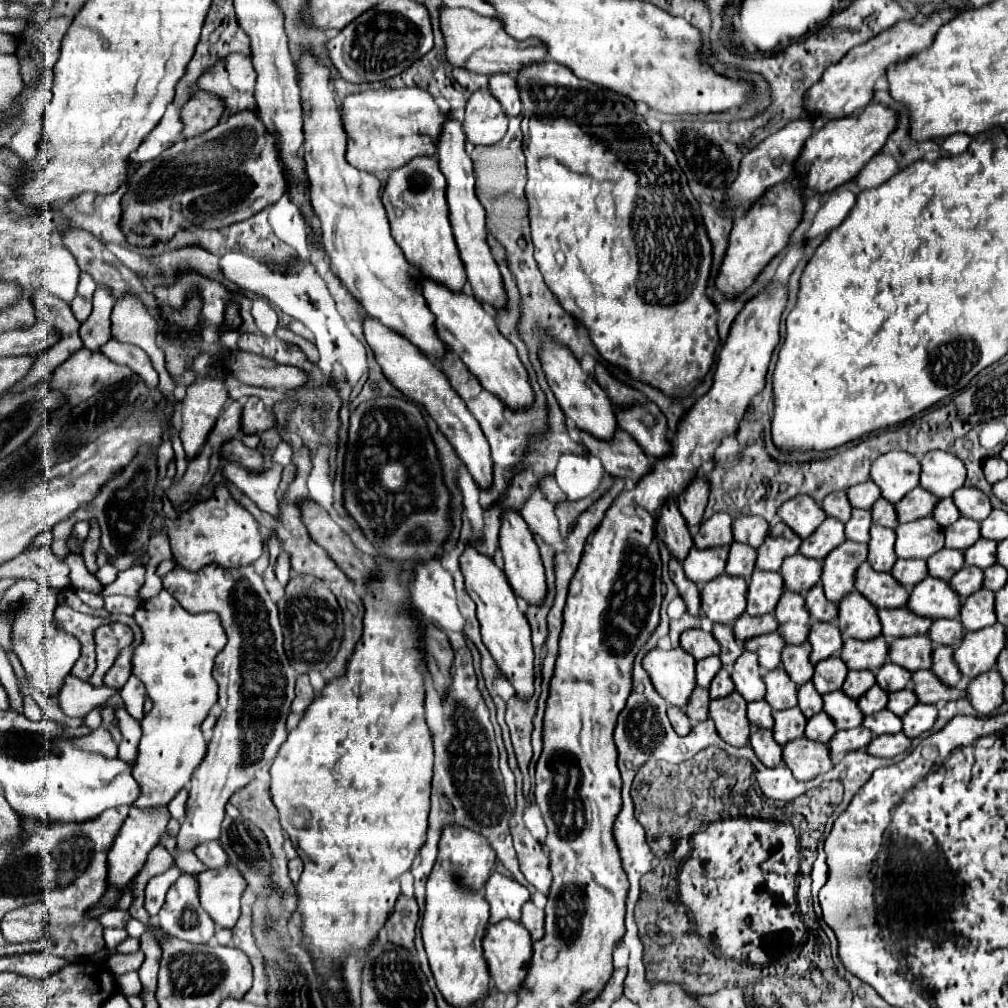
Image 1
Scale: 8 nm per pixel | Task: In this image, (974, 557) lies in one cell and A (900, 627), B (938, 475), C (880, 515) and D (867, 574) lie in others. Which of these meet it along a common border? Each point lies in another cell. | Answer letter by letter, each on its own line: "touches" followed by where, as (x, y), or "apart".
A: apart
B: apart
C: apart
D: apart

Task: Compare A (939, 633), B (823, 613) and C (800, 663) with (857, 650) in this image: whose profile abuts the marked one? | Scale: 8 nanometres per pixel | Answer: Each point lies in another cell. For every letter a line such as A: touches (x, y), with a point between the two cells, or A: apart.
A: apart
B: apart
C: apart

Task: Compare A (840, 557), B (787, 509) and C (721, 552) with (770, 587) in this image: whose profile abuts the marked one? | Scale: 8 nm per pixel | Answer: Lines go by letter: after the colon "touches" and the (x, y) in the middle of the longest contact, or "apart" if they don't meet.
A: apart
B: apart
C: apart

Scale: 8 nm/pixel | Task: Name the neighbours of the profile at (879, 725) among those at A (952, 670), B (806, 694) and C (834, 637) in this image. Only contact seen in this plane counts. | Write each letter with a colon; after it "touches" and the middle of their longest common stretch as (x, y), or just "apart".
A: apart
B: apart
C: apart

